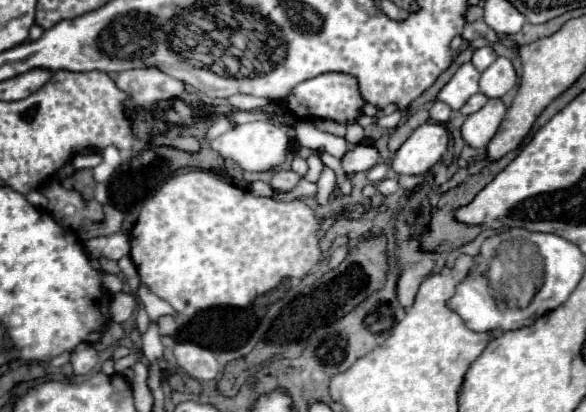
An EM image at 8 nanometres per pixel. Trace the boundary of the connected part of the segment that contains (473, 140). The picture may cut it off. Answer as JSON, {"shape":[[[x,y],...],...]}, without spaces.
{"shape":[[[488,99],[488,103],[480,111],[468,115],[462,125],[462,139],[466,141],[466,145],[476,149],[484,147],[498,131],[498,125],[502,123],[504,115],[504,103],[500,99]]]}

